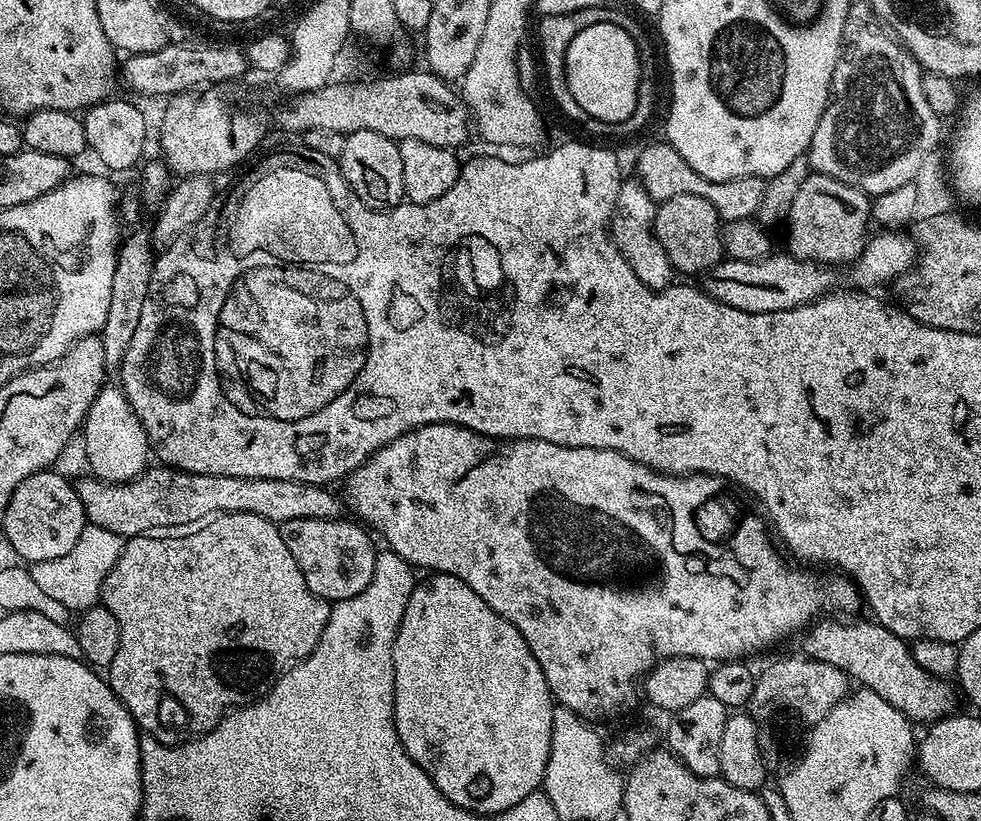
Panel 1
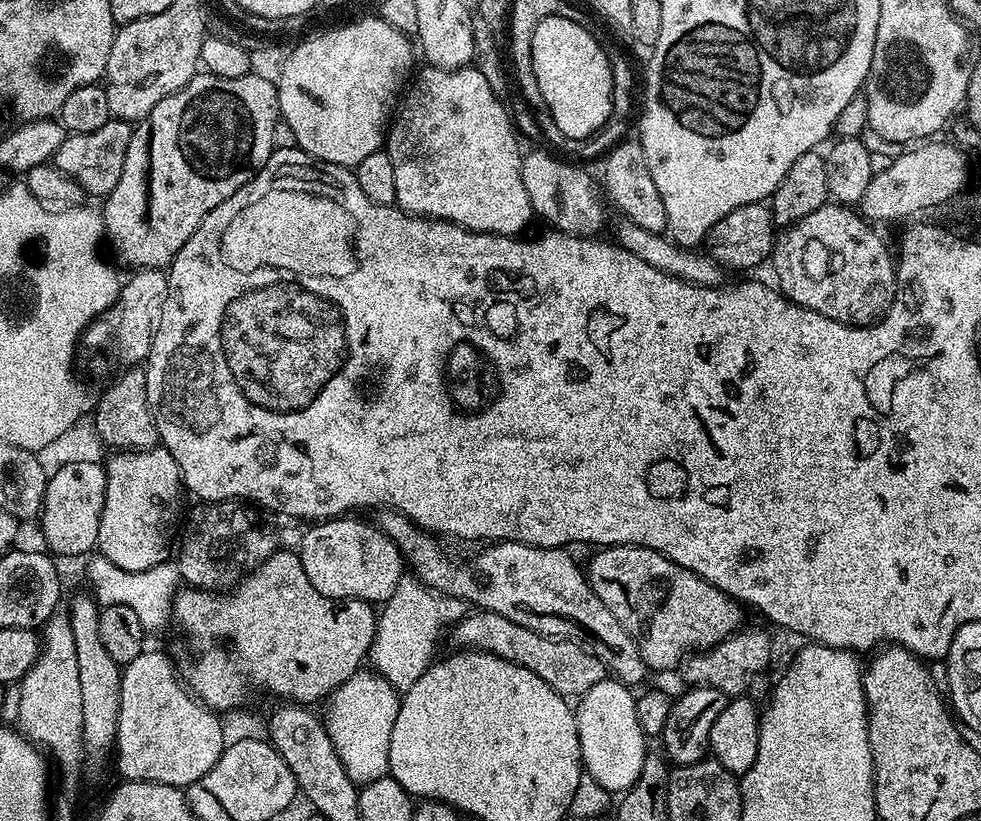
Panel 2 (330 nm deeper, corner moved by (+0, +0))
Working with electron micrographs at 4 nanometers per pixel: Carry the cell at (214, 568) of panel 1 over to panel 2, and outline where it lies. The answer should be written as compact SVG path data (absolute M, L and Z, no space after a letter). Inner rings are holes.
M277 550L247 573L231 594L181 587L172 601L172 615L188 635L189 646L196 651L186 675L187 687L201 704L207 704L217 713L228 714L245 707L243 704L252 688L281 696L281 701L305 706L329 697L346 678L361 671L363 660L365 663L369 659L378 612L366 600L331 600L318 594L318 590L310 586L306 570L302 570L299 555L295 551Z

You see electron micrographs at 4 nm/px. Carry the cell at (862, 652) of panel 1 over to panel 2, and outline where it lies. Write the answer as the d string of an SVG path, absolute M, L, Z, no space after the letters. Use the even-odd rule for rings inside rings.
M633 544L604 546L593 552L596 553L593 554L592 561L586 564L588 585L594 590L594 594L598 594L598 598L602 598L606 610L610 610L610 614L614 614L618 622L622 622L626 634L634 638L644 663L653 673L668 672L680 663L681 667L686 658L721 644L745 623L745 609L740 601L733 600L731 596L718 590L718 586L706 582L698 574L678 566L661 552L655 552L652 548L639 548Z

